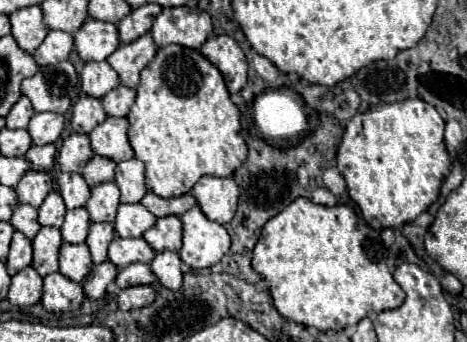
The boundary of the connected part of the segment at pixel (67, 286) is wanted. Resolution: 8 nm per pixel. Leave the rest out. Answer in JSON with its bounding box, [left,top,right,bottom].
[41,273,85,313]

